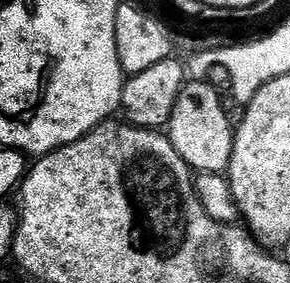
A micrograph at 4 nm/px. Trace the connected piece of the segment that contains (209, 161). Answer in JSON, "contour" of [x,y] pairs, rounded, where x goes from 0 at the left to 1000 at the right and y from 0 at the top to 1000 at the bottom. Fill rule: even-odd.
{"contour":[[[672,276],[631,300],[610,346],[610,375],[597,375],[590,428],[576,435],[569,473],[597,502],[610,544],[638,558],[638,572],[676,611],[779,611],[810,498],[803,424],[783,413],[783,382],[755,343],[755,325],[700,276]]]}

